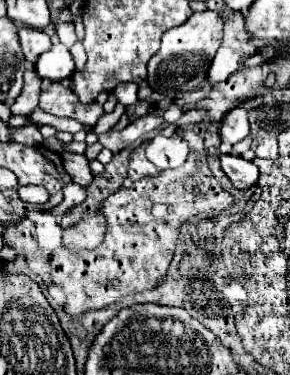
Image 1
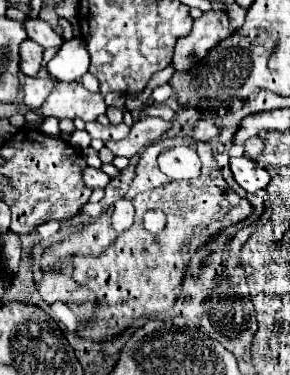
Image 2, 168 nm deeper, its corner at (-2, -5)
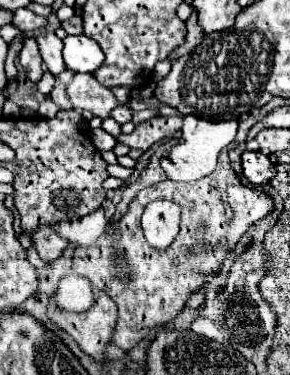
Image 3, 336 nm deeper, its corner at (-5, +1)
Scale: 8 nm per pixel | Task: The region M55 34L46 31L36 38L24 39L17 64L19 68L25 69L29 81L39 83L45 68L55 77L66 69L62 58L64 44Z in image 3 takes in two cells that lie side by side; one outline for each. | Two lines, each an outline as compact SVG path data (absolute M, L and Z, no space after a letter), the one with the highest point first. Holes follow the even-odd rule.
M51 31L42 32L36 37L36 42L41 51L45 68L49 69L49 72L57 77L60 72L66 69L66 66L62 58L63 41L55 34L55 32Z
M25 38L23 42L23 49L17 58L19 68L25 69L26 77L31 82L39 83L43 76L45 69L44 62L42 61L41 51L36 42L36 38Z

